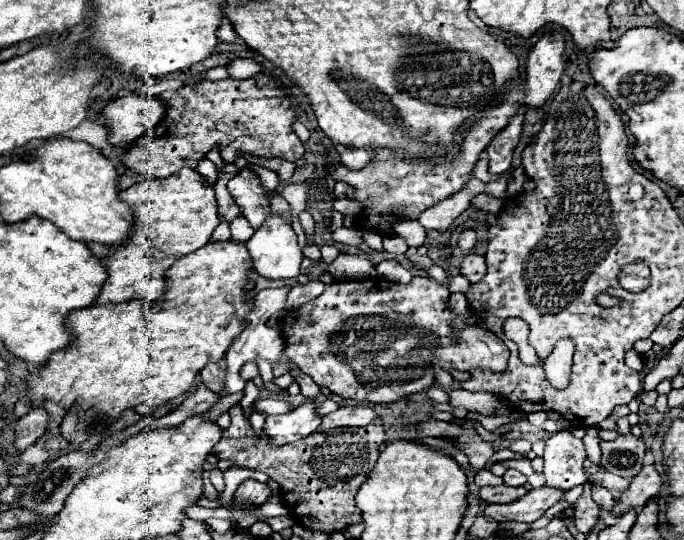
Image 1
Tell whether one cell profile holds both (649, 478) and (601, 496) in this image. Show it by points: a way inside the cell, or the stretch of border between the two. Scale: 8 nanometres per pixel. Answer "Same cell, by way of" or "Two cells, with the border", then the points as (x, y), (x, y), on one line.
Two cells, with the border (611, 511), (611, 509), (614, 509), (615, 506), (615, 495)

